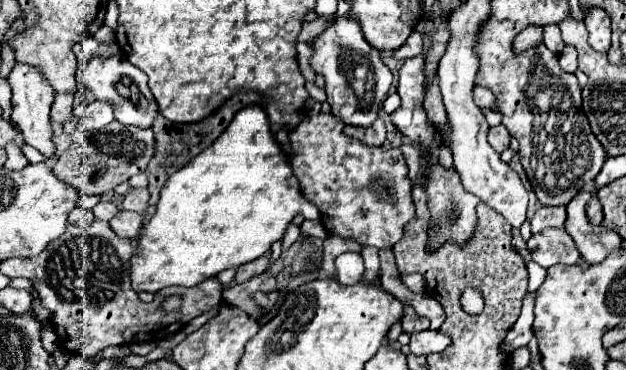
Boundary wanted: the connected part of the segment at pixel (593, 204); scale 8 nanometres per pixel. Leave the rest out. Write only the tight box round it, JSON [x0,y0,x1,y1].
[587,196,603,224]

